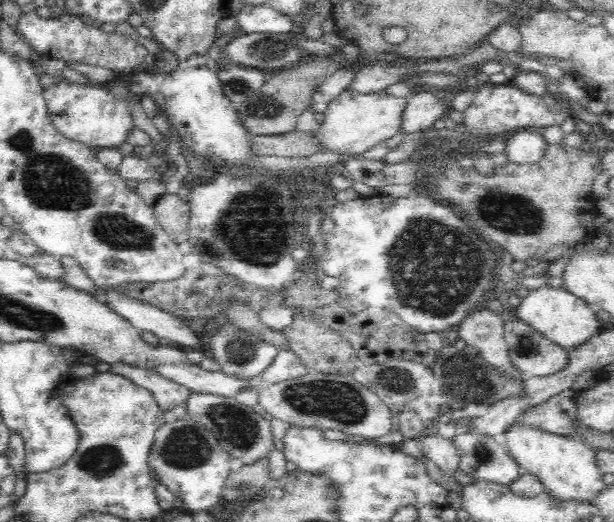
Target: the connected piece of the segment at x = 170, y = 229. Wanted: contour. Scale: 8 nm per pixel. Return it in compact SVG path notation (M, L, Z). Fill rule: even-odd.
M164 193L153 209L158 224L176 244L189 240L189 206L179 194Z

